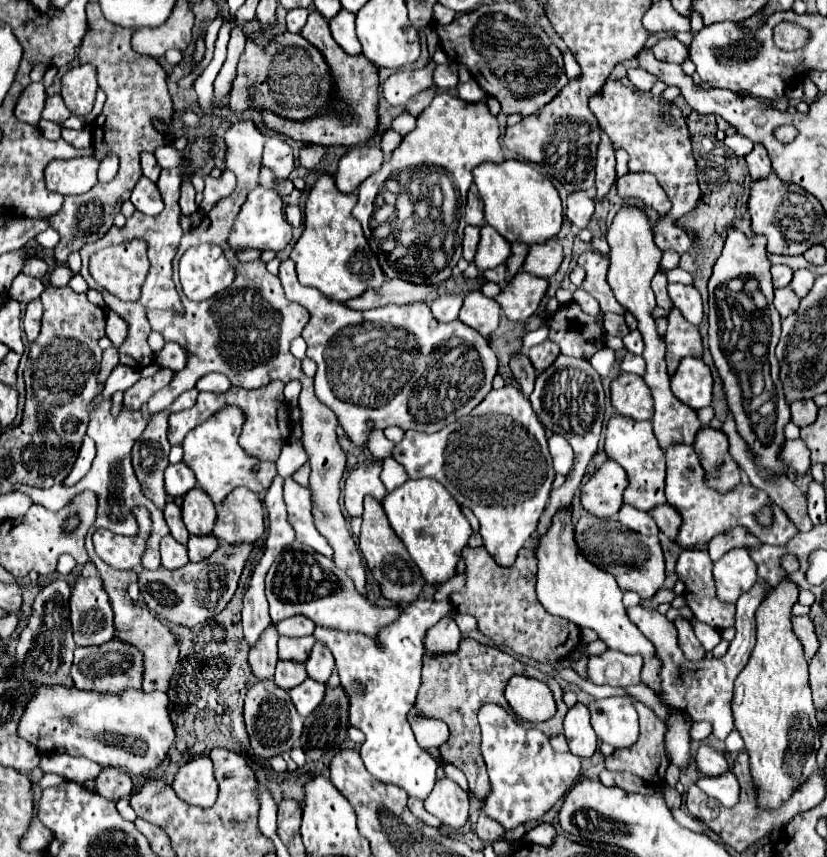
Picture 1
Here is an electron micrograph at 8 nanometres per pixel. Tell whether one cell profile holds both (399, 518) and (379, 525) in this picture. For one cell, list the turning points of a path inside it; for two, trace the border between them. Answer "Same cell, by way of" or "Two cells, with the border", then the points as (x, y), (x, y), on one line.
Two cells, with the border (382, 501), (383, 509), (387, 514), (393, 531), (395, 531), (397, 537), (407, 548), (411, 559), (417, 565), (423, 579), (426, 581), (427, 587)

